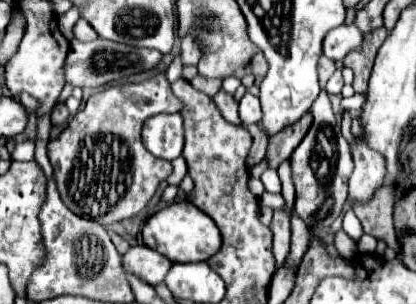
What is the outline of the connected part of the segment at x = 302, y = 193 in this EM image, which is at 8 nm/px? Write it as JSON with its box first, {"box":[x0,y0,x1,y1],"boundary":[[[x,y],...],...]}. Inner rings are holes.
{"box":[291,88,353,220],"boundary":[[[325,88],[313,102],[311,112],[315,116],[315,122],[305,134],[303,142],[293,150],[293,156],[291,156],[293,182],[297,190],[295,212],[303,220],[309,220],[309,218],[333,218],[335,220],[347,200],[347,180],[353,170],[351,150],[349,150],[347,140],[341,134],[341,128],[335,122],[329,94]]]}

